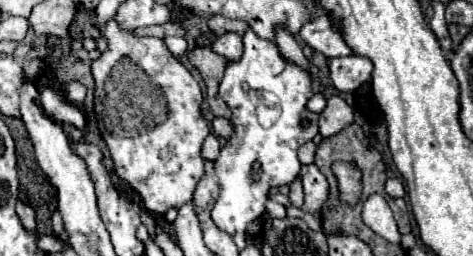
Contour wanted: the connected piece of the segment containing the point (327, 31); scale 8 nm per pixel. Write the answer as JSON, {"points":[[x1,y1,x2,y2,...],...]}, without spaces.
{"points":[[326,16,314,18,300,28,300,40,304,40,312,50,324,54,326,58,352,54,352,50,346,46,342,36,334,32,332,26,334,26,332,18]]}

